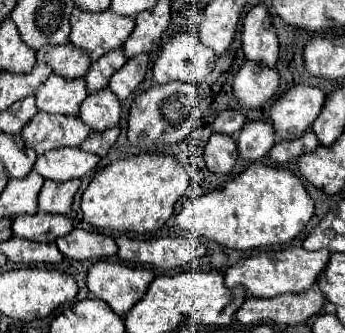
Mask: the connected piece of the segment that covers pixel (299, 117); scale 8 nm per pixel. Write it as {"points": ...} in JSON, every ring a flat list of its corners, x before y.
{"points":[[297,84,281,94,271,108,271,122,277,138,293,140,311,128,325,102,325,92,319,86]]}

